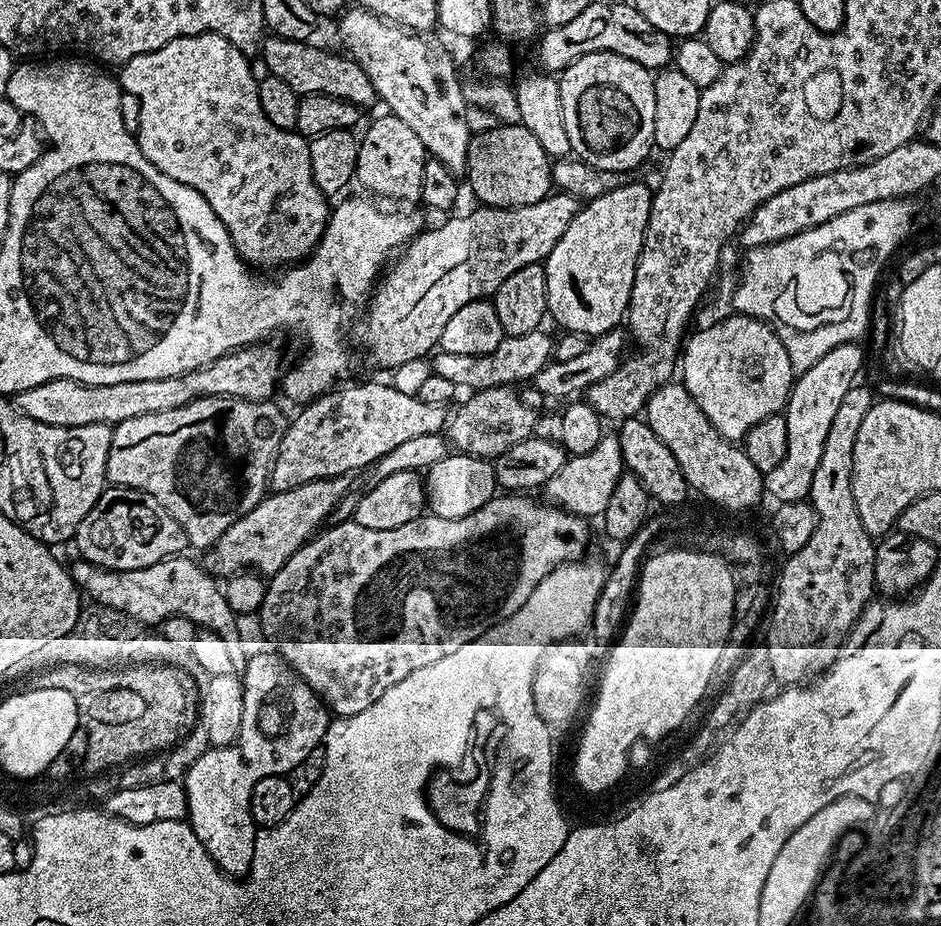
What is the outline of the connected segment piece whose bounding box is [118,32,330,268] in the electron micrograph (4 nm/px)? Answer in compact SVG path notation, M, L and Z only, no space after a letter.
M203 32L197 36L174 38L174 42L166 42L166 46L162 46L158 50L130 58L119 69L118 83L125 93L136 95L138 102L141 103L140 129L136 131L135 138L140 144L142 155L159 172L174 178L174 182L182 182L186 186L198 190L198 194L202 194L202 198L206 198L206 202L210 202L210 210L214 210L214 214L218 214L222 226L226 226L240 259L249 266L257 264L260 268L266 267L267 264L291 266L305 259L324 236L324 228L328 225L330 215L330 200L322 190L318 190L312 177L308 140L295 130L274 126L274 122L270 122L270 118L266 118L266 114L262 114L262 102L258 102L258 76L252 73L252 68L248 64L251 64L249 57L238 51L230 42L226 42L226 38L213 32Z

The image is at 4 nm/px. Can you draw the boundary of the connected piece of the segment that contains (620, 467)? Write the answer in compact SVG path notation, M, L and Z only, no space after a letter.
M606 434L590 450L590 454L578 454L577 456L568 456L564 461L562 470L550 478L542 489L543 495L555 504L558 508L565 508L567 512L573 512L575 516L585 518L600 518L606 510L607 502L618 485L620 477L625 474L624 459L620 449L620 437L616 434Z

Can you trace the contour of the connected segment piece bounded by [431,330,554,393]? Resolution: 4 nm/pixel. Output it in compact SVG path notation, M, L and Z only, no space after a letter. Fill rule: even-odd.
M537 330L530 334L505 336L502 342L498 342L498 346L494 346L494 350L490 350L490 354L450 354L437 351L431 357L431 371L454 382L457 390L468 388L469 393L476 393L491 387L520 386L535 381L537 374L549 364L553 356L553 337L551 340L544 330Z

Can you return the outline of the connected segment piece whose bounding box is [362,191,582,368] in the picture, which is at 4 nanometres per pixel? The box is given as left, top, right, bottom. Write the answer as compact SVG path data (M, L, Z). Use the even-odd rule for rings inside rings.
M557 191L545 200L521 208L476 206L473 212L468 212L465 216L449 215L445 219L449 220L437 228L425 227L387 265L366 305L362 325L364 324L364 344L368 347L369 362L380 368L400 368L403 364L412 364L415 360L422 359L424 355L427 357L440 343L442 326L446 326L446 322L450 322L450 318L457 310L462 310L466 302L495 297L498 286L502 286L502 282L506 282L514 270L522 270L522 266L547 260L550 250L558 238L566 234L570 222L581 207L581 201L575 196Z

